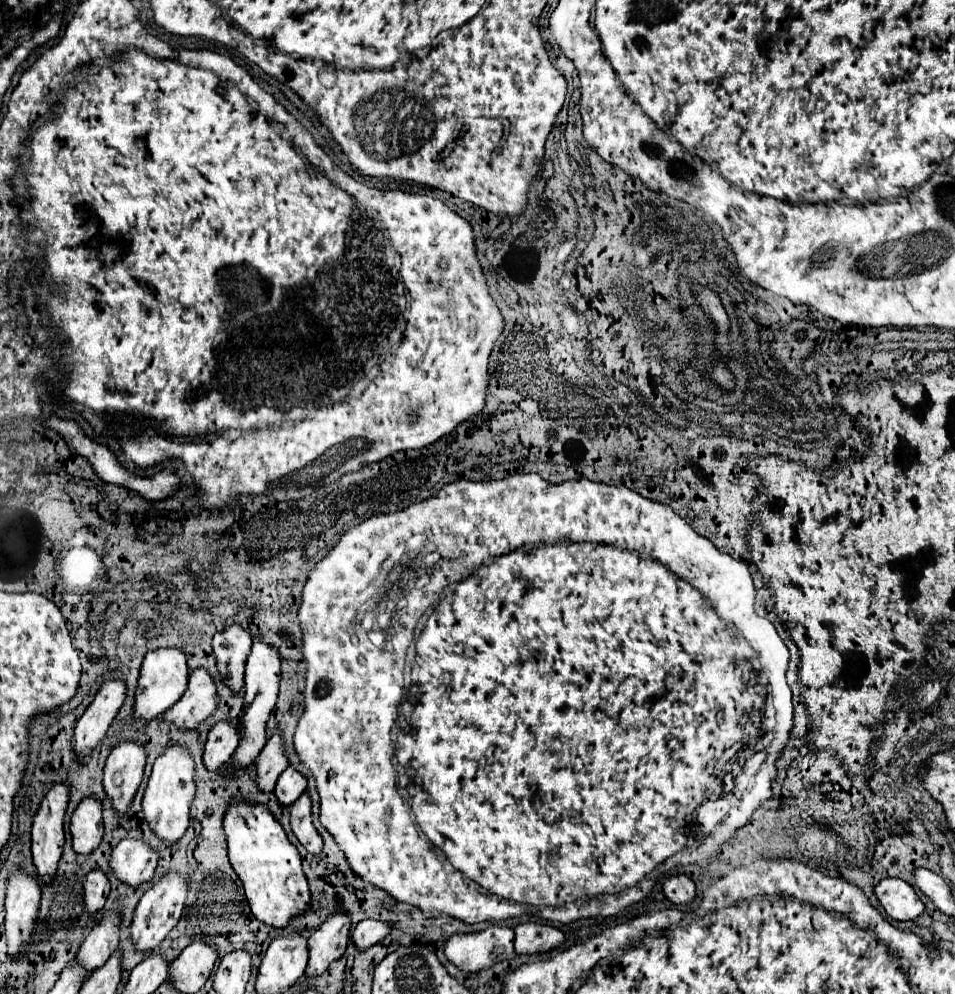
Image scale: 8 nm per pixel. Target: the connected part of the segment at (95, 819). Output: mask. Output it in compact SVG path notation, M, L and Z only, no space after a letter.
M87 797L75 809L71 817L71 835L73 851L77 855L89 855L99 847L103 839L103 821L101 821L101 803L95 797Z

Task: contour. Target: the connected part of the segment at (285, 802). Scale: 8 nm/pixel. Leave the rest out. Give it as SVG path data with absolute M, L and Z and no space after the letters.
M287 767L279 775L279 781L277 781L273 793L283 807L289 807L301 797L301 793L305 793L305 789L307 789L307 779L297 769Z

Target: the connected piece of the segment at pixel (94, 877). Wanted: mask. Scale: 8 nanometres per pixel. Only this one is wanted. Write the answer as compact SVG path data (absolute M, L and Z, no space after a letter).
M95 869L87 875L83 885L83 901L87 913L97 913L103 909L105 899L109 895L109 881L101 869Z

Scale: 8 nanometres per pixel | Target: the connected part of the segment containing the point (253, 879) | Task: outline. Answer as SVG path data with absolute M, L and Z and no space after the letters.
M231 805L223 825L229 843L229 859L243 883L251 913L273 929L285 929L291 917L299 917L309 909L311 901L297 847L289 843L279 821L263 805Z

